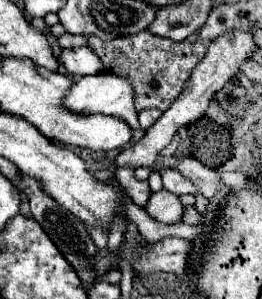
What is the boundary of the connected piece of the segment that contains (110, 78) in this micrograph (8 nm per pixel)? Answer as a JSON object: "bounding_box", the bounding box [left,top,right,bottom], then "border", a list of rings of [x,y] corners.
{"bounding_box":[64,74,138,130],"border":[[[94,74],[94,76],[82,76],[78,82],[74,82],[64,98],[64,108],[74,114],[106,114],[106,116],[118,116],[122,118],[130,128],[138,130],[138,114],[134,110],[134,98],[132,98],[132,86],[126,78],[120,78],[116,74]]]}

